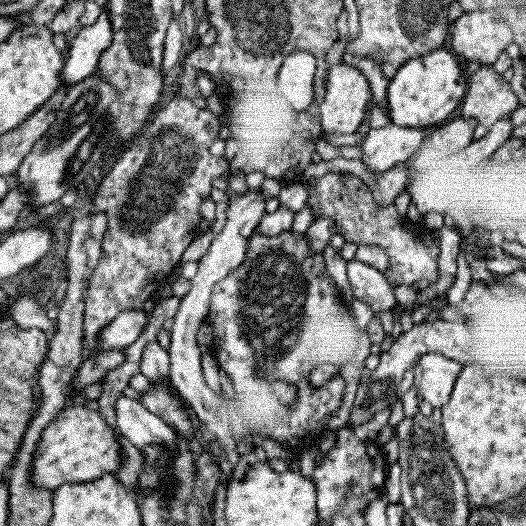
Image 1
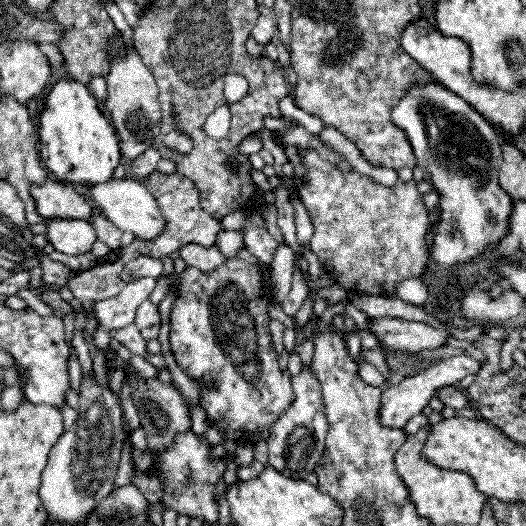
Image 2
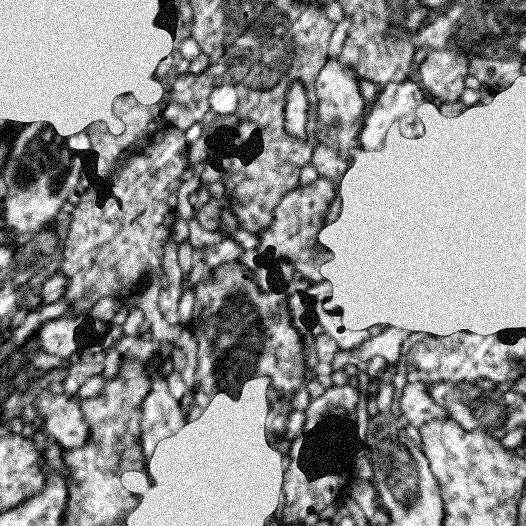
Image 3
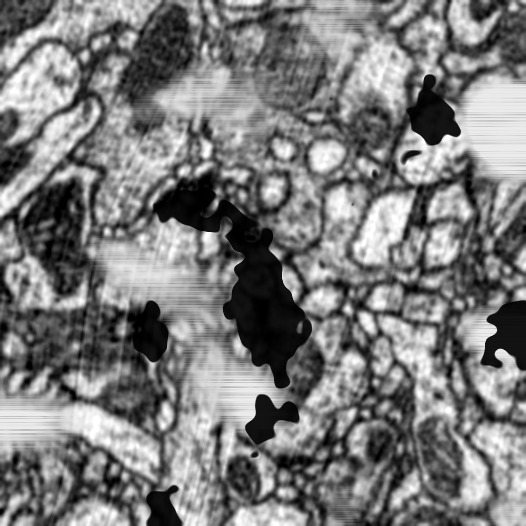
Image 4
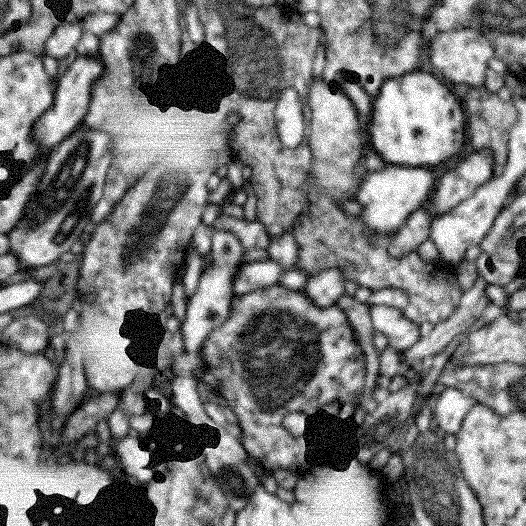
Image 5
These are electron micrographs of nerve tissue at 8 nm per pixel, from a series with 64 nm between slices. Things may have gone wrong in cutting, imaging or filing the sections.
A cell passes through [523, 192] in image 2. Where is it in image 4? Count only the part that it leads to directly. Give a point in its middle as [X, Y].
[3, 245]

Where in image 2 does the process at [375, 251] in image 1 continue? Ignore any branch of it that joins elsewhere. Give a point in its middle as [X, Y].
[136, 268]

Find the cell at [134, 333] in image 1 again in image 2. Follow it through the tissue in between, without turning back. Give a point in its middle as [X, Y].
[411, 336]

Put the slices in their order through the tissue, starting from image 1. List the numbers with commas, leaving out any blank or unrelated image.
1, 5, 3, 2, 4

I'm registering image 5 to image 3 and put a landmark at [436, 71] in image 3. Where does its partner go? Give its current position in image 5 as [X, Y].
[445, 58]

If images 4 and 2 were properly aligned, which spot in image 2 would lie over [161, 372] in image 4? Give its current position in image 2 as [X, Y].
[369, 338]

